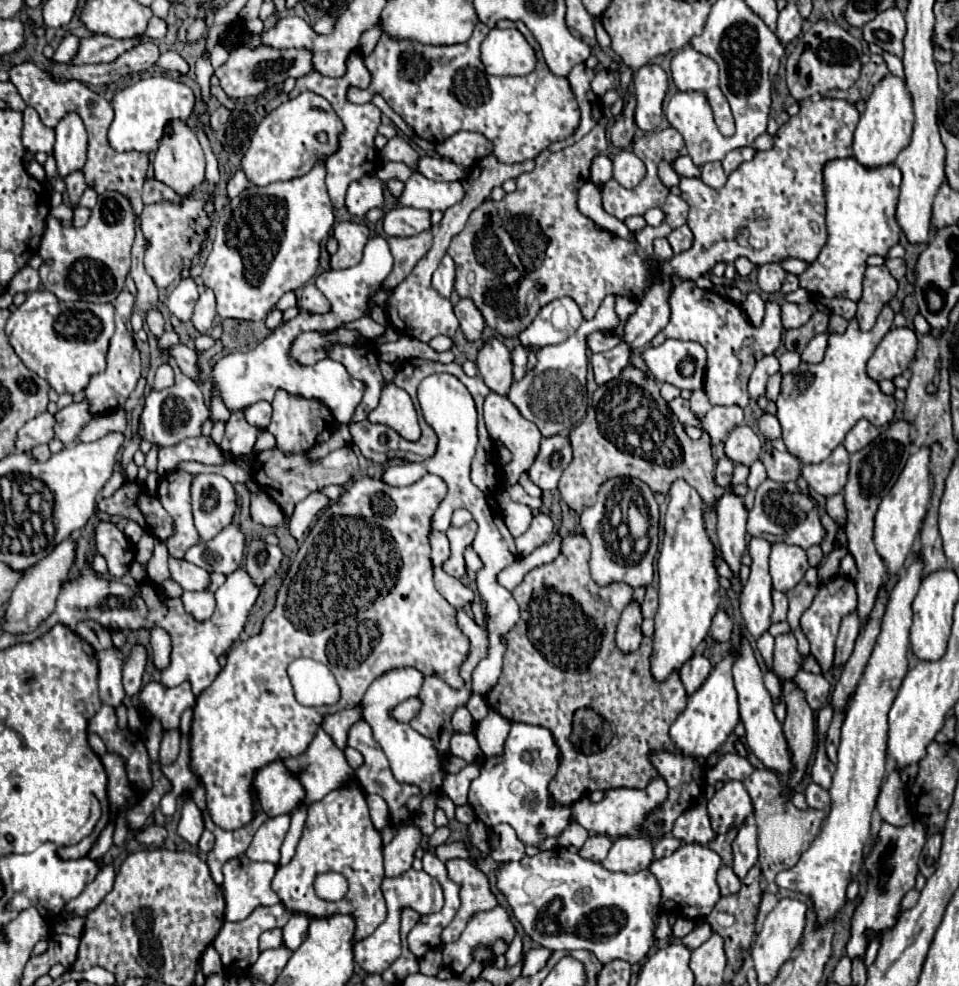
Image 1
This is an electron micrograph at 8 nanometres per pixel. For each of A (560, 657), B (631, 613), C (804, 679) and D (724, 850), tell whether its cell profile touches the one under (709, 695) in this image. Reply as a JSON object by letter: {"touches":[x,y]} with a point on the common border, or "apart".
{"A":{"touches":[672,724]},"B":"apart","C":"apart","D":"apart"}

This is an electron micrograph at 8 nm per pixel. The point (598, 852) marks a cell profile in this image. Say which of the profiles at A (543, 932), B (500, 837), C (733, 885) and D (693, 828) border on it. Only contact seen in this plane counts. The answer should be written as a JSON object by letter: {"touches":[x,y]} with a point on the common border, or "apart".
{"A":{"touches":[587,858]},"B":"apart","C":"apart","D":"apart"}

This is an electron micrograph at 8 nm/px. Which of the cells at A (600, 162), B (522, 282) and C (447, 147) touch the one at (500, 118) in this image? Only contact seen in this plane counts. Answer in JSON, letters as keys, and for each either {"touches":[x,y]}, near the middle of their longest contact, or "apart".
{"A":"apart","B":{"touches":[540,152]},"C":{"touches":[470,131]}}

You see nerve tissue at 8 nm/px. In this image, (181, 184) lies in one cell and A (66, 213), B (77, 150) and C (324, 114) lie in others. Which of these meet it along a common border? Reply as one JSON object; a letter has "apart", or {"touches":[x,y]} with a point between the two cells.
{"A":"apart","B":"apart","C":"apart"}

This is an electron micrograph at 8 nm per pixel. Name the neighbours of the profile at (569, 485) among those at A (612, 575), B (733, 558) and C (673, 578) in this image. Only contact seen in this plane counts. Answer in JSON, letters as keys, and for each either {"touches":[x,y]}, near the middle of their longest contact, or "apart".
{"A":{"touches":[613,478]},"B":{"touches":[720,497]},"C":{"touches":[690,486]}}

